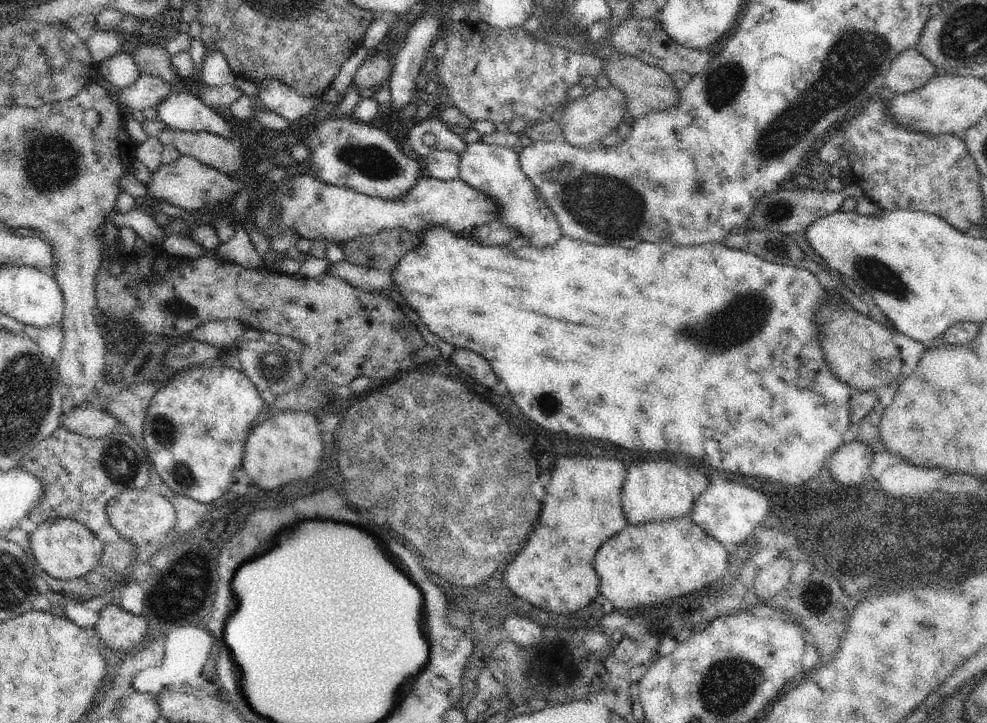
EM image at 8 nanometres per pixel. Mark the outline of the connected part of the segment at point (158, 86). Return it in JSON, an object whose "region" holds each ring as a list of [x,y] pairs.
{"region":[[[140,75],[136,82],[120,89],[120,92],[109,92],[109,97],[119,105],[122,110],[146,110],[155,108],[161,100],[172,92],[170,85],[162,78],[152,75]]]}

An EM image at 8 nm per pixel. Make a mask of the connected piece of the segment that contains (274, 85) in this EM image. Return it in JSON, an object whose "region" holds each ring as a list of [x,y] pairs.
{"region":[[[274,77],[254,83],[258,88],[256,96],[261,100],[263,106],[276,112],[291,124],[299,121],[302,116],[310,112],[310,109],[316,108],[316,105],[322,102],[318,97],[300,96],[293,88],[282,84]]]}

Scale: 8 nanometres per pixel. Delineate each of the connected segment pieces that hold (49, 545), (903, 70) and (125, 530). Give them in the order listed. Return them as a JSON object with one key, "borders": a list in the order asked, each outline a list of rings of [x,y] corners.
{"borders":[[[[50,519],[43,522],[30,536],[29,546],[32,548],[39,572],[63,581],[82,578],[102,560],[102,544],[96,534],[72,519]]],[[[908,49],[896,56],[889,65],[886,76],[883,78],[883,89],[890,93],[909,93],[928,84],[930,79],[937,76],[937,71],[938,68],[935,64],[923,54],[920,54],[917,49]]],[[[132,489],[120,493],[111,498],[105,506],[107,522],[116,528],[118,534],[124,536],[126,540],[142,546],[142,542],[150,542],[162,532],[170,532],[176,524],[176,511],[174,505],[167,497],[160,493],[144,489]]]]}

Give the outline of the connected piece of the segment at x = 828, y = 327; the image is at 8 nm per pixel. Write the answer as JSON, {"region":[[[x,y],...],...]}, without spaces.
{"region":[[[828,289],[827,300],[824,299],[823,303],[817,306],[815,326],[824,360],[836,380],[860,393],[884,388],[894,380],[901,381],[903,362],[900,350],[893,340],[892,331],[854,310],[836,289]]]}

